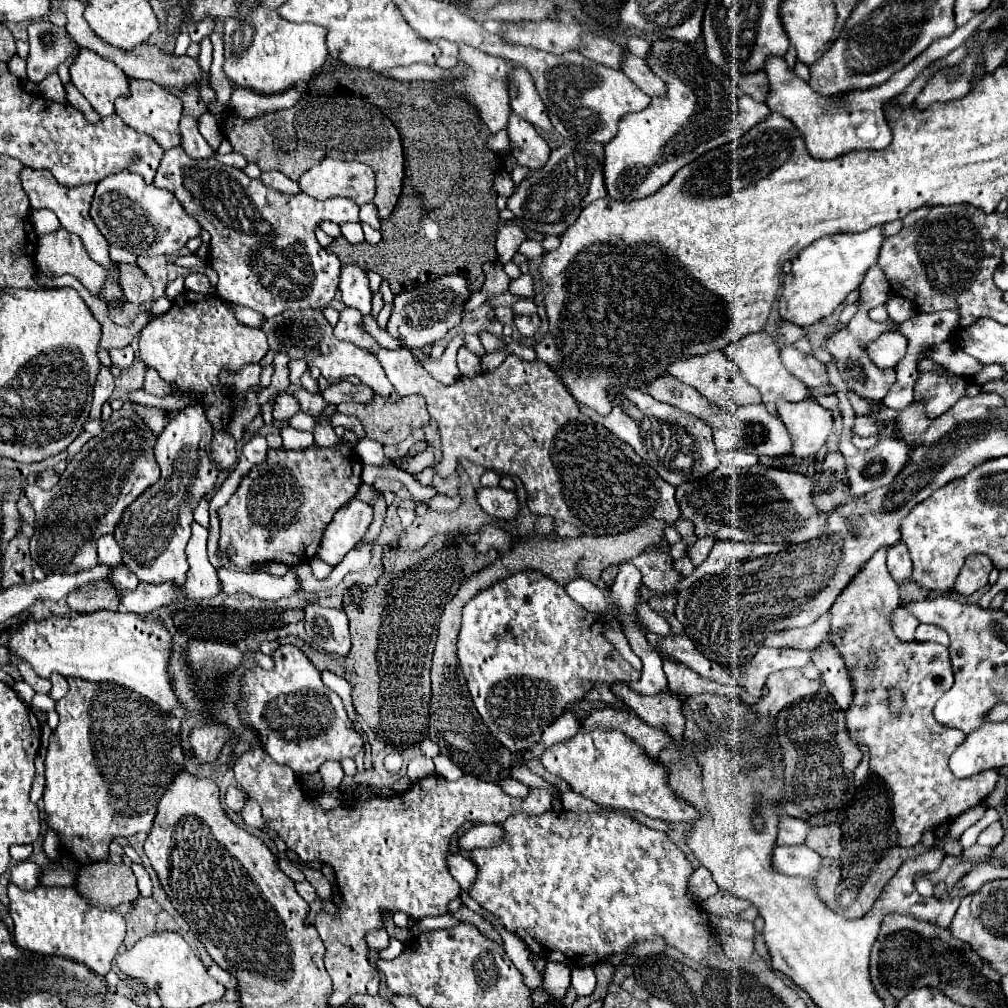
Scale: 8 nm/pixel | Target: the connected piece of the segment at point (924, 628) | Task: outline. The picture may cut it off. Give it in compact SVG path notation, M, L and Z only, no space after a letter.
M918 625L916 635L918 641L932 641L932 643L940 643L940 645L950 645L950 639L946 635L944 629L940 629L938 625Z

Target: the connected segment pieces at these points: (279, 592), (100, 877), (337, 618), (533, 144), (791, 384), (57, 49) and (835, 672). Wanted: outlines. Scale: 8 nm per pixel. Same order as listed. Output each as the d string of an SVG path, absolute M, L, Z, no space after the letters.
M220 567L218 571L222 593L236 595L236 593L248 593L262 601L278 601L284 597L294 595L300 591L300 581L296 571L290 567L286 575L270 575L270 573L244 573L236 569Z
M110 861L84 865L78 873L78 891L94 905L106 909L116 909L122 903L132 903L140 895L132 869L124 863Z
M306 605L304 613L306 613L304 617L306 633L318 649L338 657L348 655L350 631L348 631L348 617L344 611L320 605Z
M512 113L508 119L508 133L512 139L512 155L518 159L518 165L542 169L548 163L552 149L536 133L534 125Z
M764 331L760 333L752 333L746 335L744 339L728 345L724 349L724 353L740 367L744 379L754 385L760 395L762 395L762 403L766 405L768 413L776 417L776 401L784 399L784 401L802 401L806 397L806 385L802 385L802 381L798 381L778 359L778 345L774 343L774 337L766 335Z
M44 19L28 25L28 43L28 79L34 83L40 83L44 77L58 71L58 65L72 55L72 37L66 29Z
M824 651L822 655L818 655L812 661L812 665L820 671L822 681L826 685L826 689L830 691L830 695L836 699L838 707L842 707L846 711L854 699L856 689L854 689L850 669L846 667L844 659L834 651Z

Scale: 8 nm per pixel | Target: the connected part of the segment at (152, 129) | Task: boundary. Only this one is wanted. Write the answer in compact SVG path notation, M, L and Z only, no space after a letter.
M128 79L128 81L130 81L128 95L120 95L114 103L116 113L122 117L122 121L140 133L148 133L164 149L180 145L178 121L182 117L182 101L178 97L174 97L170 91L156 85L154 81L142 81L142 79Z

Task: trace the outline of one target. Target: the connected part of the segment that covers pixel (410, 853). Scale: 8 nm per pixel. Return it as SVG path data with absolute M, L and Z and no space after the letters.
M252 747L246 753L238 755L234 763L236 781L240 787L262 807L262 817L266 821L266 835L270 839L282 839L288 849L296 851L302 861L322 861L332 865L336 873L336 881L340 887L342 903L338 905L336 915L318 913L316 929L326 945L326 971L332 977L332 993L328 997L328 1005L342 1005L350 995L376 995L380 985L380 971L370 961L370 947L364 941L368 933L374 933L384 927L384 915L394 915L396 911L406 913L410 919L420 919L424 915L446 915L448 903L460 895L460 885L448 871L448 855L450 841L466 823L504 823L514 813L524 815L542 815L552 809L552 795L544 789L530 789L526 799L514 799L506 795L500 785L490 785L472 775L462 775L456 781L448 781L440 775L424 777L412 783L410 789L398 793L396 797L372 797L372 799L354 799L352 803L340 803L336 809L324 811L318 803L314 803L314 795L304 791L302 783L298 783L296 773L272 761L262 749Z

